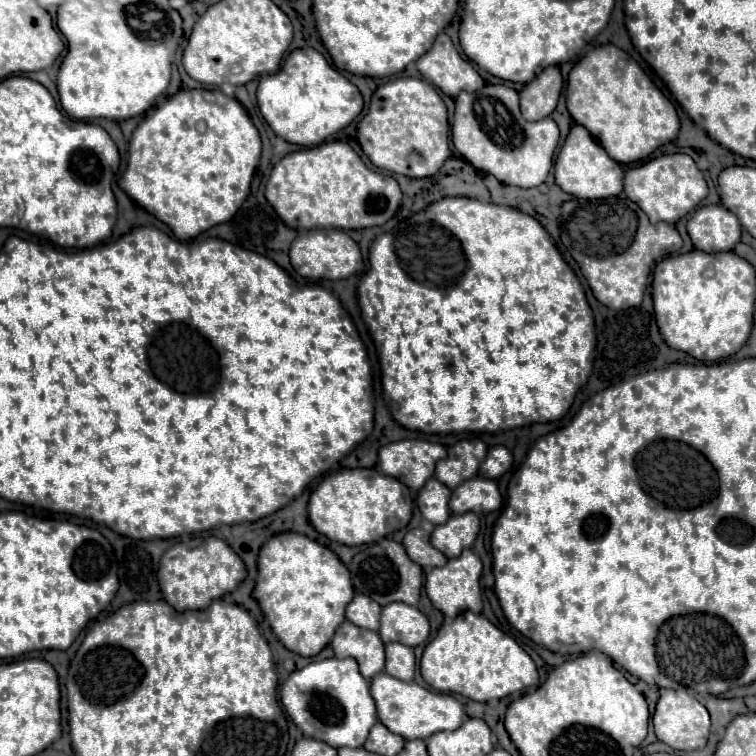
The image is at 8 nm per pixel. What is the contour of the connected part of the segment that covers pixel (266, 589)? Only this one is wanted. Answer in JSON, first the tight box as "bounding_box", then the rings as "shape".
{"bounding_box":[252,533,354,657],"shape":[[[280,533],[268,539],[258,555],[258,577],[252,591],[252,597],[258,601],[266,621],[270,623],[276,637],[282,641],[282,645],[298,653],[302,657],[314,657],[318,655],[332,639],[336,627],[344,621],[344,611],[348,601],[354,597],[354,589],[350,583],[350,573],[342,565],[342,561],[332,553],[328,547],[308,539],[300,533]]]}

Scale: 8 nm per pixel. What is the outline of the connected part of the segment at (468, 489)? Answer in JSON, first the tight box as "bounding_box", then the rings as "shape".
{"bounding_box":[450,477,502,513],"shape":[[[472,477],[458,485],[450,497],[452,513],[490,513],[502,505],[498,485],[486,477]]]}

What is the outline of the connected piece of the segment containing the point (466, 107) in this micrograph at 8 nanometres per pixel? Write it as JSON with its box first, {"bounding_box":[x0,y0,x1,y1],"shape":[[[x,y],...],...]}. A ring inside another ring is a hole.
{"bounding_box":[452,85,558,187],"shape":[[[484,85],[474,93],[462,91],[456,97],[452,121],[452,143],[458,153],[482,173],[494,175],[500,183],[514,187],[538,187],[546,181],[558,145],[558,125],[552,117],[528,123],[520,115],[518,93],[506,85]]]}

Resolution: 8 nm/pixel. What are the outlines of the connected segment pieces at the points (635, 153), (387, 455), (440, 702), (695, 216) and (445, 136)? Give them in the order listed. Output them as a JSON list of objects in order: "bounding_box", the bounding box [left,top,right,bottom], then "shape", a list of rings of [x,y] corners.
[{"bounding_box":[566,45,680,165],"shape":[[[614,45],[594,47],[572,67],[566,85],[566,107],[572,119],[586,127],[620,165],[644,161],[658,147],[674,141],[680,129],[674,105],[650,81],[640,65]]]},{"bounding_box":[378,439,446,491],"shape":[[[404,439],[380,447],[378,469],[404,483],[408,489],[418,491],[424,481],[434,475],[434,467],[446,457],[446,449],[440,443]]]},{"bounding_box":[370,671,464,741],"shape":[[[382,671],[372,679],[370,695],[372,695],[372,689],[374,689],[376,709],[378,709],[378,721],[392,733],[404,737],[406,741],[426,739],[438,731],[454,731],[464,721],[464,709],[453,695],[424,689],[414,681],[406,683]]]},{"bounding_box":[688,205,740,253],"shape":[[[722,205],[698,207],[688,219],[688,235],[694,249],[704,253],[732,251],[740,241],[740,221],[734,213],[728,213]]]},{"bounding_box":[358,77,450,179],"shape":[[[400,77],[380,85],[370,101],[368,113],[358,123],[358,143],[372,165],[422,179],[432,177],[450,157],[450,125],[446,105],[428,81]]]}]

